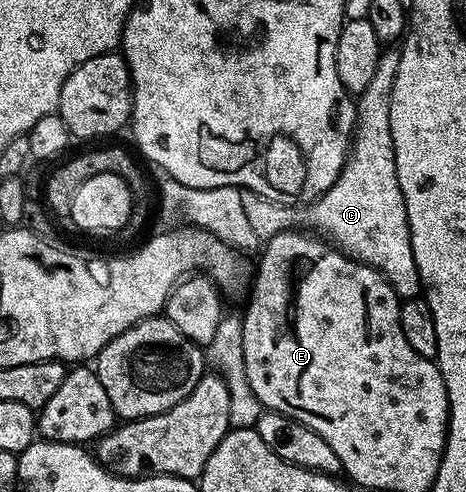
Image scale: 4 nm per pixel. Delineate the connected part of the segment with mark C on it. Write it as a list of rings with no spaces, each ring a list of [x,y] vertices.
[[[384,51],[379,57],[379,65],[373,73],[369,86],[357,96],[357,115],[353,120],[353,151],[348,155],[347,164],[341,170],[337,182],[310,209],[315,224],[323,228],[322,235],[330,240],[339,252],[346,254],[360,264],[382,272],[396,296],[403,300],[413,300],[420,295],[421,281],[417,262],[413,258],[413,246],[409,234],[409,222],[405,214],[405,198],[401,194],[401,186],[397,182],[397,162],[393,154],[393,134],[389,130],[389,102],[393,94],[393,82],[399,65],[399,52]]]

